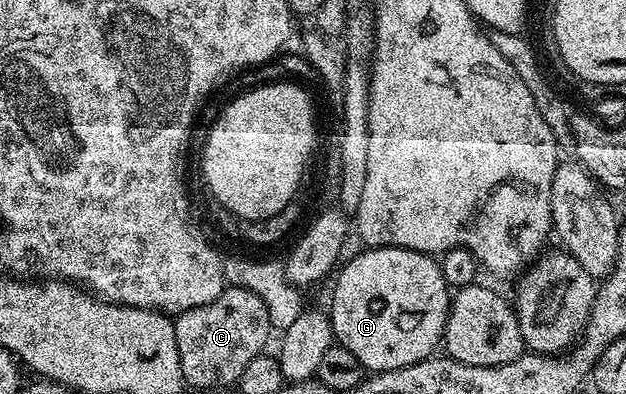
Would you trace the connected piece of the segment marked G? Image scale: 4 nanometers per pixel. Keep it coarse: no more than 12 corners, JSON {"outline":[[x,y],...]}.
{"outline":[[369,248],[336,273],[336,343],[394,372],[442,343],[430,253]]}

